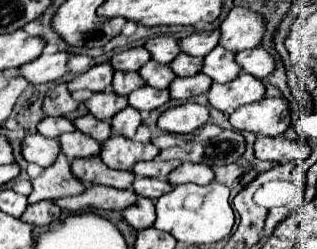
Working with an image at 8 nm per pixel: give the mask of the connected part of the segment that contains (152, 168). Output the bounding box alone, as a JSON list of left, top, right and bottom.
[131,157,181,179]

